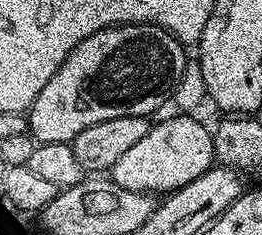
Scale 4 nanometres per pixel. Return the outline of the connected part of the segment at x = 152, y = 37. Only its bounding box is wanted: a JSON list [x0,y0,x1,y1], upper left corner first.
[27,25,190,143]

